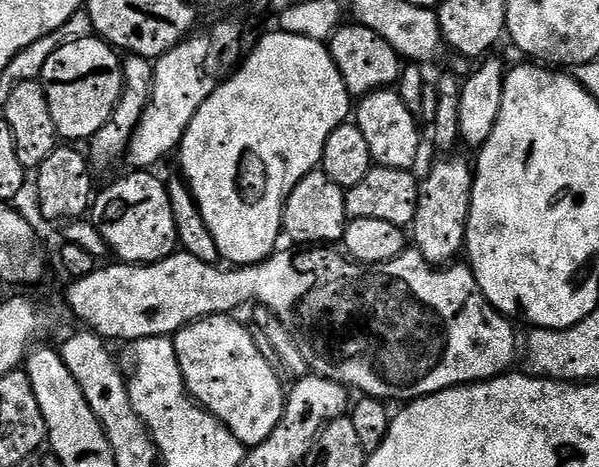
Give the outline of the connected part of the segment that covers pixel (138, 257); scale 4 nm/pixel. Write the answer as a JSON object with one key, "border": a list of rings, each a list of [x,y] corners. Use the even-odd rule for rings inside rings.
{"border":[[[132,171],[129,177],[120,177],[113,185],[108,185],[95,194],[90,210],[90,220],[105,237],[109,250],[117,253],[121,262],[130,265],[154,265],[177,252],[176,224],[174,211],[170,211],[170,195],[168,186],[159,181],[152,171]]]}

